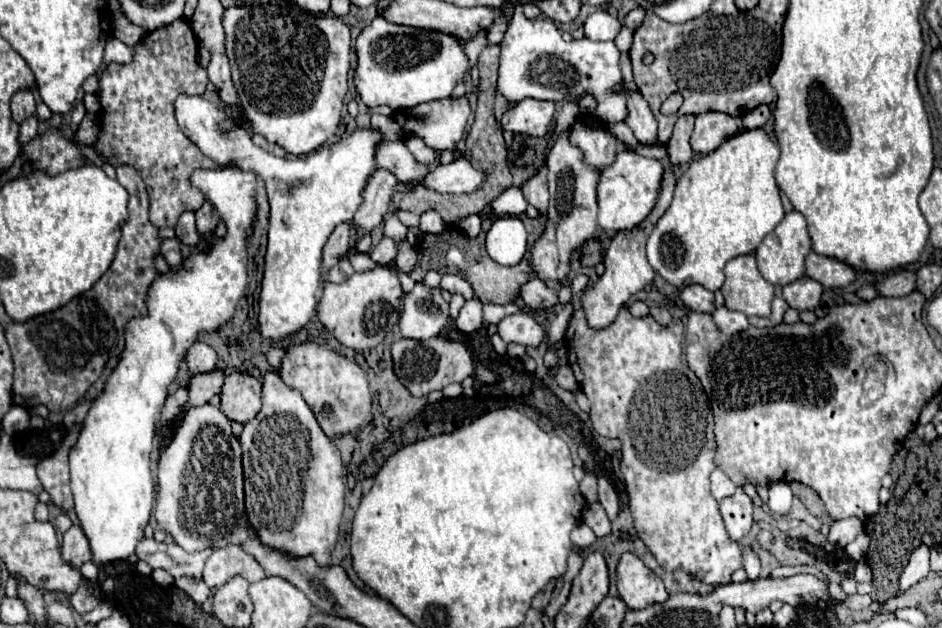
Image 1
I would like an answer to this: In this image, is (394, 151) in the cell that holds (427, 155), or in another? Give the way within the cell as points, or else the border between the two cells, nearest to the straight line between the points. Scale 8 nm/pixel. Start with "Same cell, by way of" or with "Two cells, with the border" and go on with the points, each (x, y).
Two cells, with the border (403, 139), (405, 146), (407, 146), (407, 148), (411, 151), (411, 154), (413, 154), (413, 156), (415, 156), (415, 158), (419, 162), (429, 165)

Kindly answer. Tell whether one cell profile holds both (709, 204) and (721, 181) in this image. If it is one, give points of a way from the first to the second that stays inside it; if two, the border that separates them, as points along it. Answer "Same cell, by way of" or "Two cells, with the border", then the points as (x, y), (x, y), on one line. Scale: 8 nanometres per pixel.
Same cell, by way of (705, 189)

